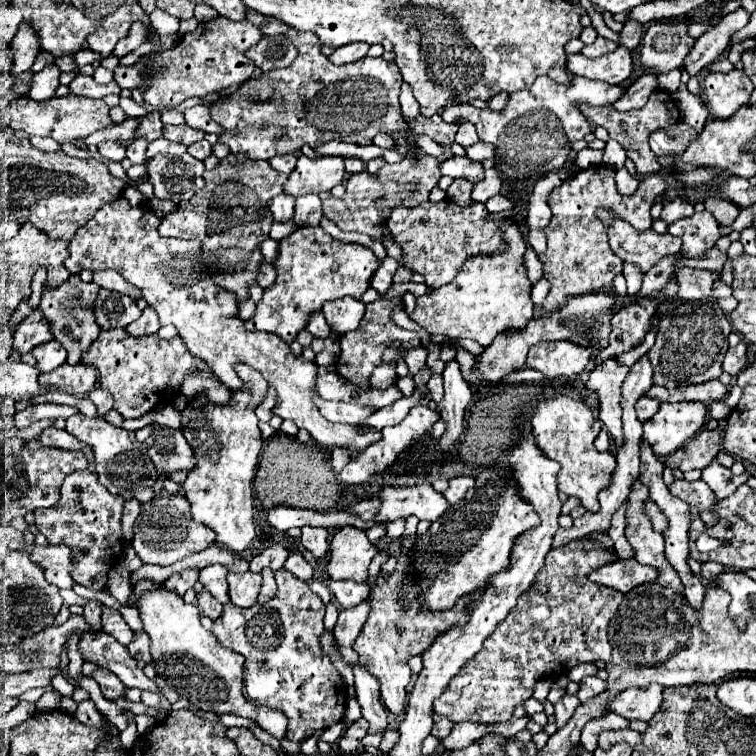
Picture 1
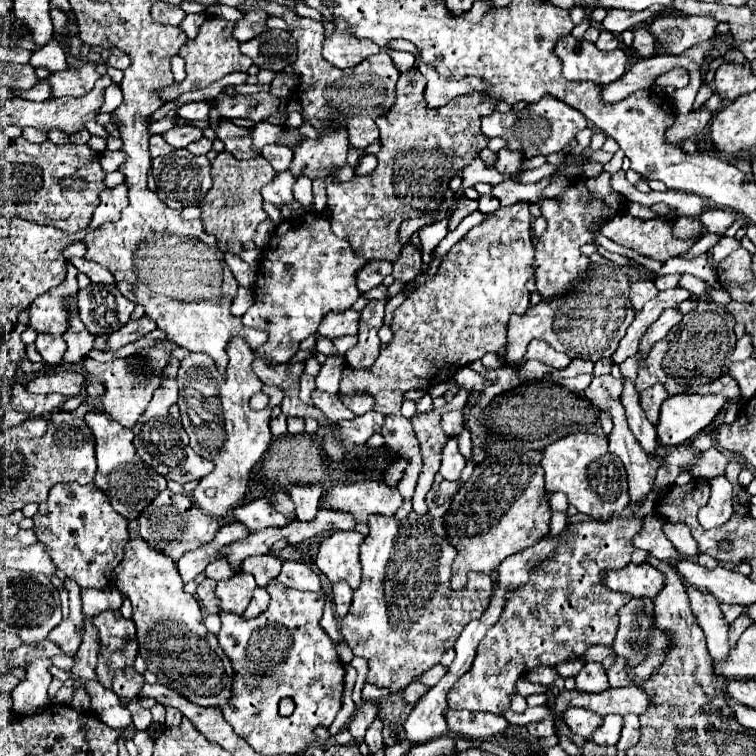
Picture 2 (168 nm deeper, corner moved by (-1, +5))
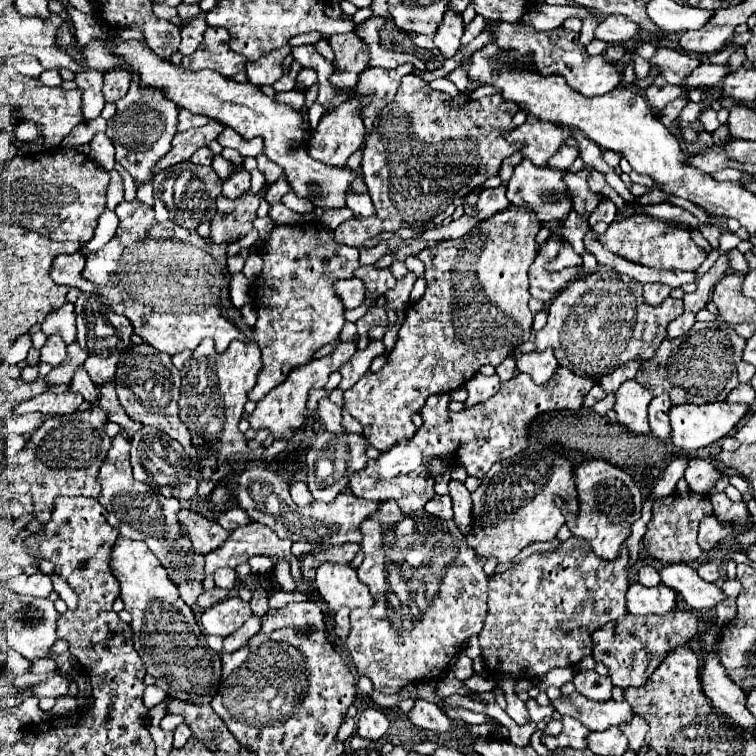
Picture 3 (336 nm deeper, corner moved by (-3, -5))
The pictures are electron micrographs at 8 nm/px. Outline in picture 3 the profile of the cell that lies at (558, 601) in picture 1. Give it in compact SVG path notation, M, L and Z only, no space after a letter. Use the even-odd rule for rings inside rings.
M571 536L553 552L535 552L517 568L503 574L495 574L489 580L489 614L479 636L481 656L487 662L489 672L499 676L519 678L539 678L551 668L569 668L581 662L593 650L591 634L609 620L621 618L625 608L625 592L631 584L631 564L627 546L621 544L619 556L611 562L595 558L589 550L589 542Z

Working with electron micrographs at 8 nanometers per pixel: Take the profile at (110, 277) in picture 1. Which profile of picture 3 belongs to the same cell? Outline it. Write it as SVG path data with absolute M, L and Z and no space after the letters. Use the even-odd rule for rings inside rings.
M75 252L71 256L57 256L53 262L53 270L51 270L51 278L57 284L65 284L65 286L77 286L79 290L87 290L87 292L95 292L95 284L87 282L81 272L85 266L85 256L81 252Z

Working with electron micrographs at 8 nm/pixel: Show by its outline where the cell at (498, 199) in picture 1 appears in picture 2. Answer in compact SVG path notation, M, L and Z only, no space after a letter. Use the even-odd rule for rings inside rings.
M481 196L479 198L479 212L481 214L489 214L489 212L493 212L493 210L497 210L499 208L499 200L497 198L493 198L493 196Z

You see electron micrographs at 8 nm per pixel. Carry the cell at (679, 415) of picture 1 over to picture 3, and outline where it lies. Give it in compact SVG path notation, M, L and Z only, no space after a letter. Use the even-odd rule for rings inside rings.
M713 402L713 404L681 404L669 410L671 418L671 440L679 450L697 450L709 446L711 442L723 438L749 410L747 404L729 404L729 402Z

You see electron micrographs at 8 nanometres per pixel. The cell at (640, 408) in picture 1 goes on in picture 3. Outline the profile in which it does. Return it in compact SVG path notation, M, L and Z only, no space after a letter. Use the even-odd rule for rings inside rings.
M659 394L651 400L649 404L649 426L651 426L651 432L659 438L667 438L669 436L669 412L671 408L671 400L669 400L669 394Z

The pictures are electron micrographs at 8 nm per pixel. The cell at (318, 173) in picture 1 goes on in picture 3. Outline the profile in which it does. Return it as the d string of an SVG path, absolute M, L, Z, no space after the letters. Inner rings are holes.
M361 98L361 100L345 100L343 104L339 104L337 108L333 108L331 112L327 112L321 120L317 130L313 132L307 152L315 158L321 160L327 166L345 166L347 158L359 150L365 142L365 126L361 120L361 108L369 104L369 98Z

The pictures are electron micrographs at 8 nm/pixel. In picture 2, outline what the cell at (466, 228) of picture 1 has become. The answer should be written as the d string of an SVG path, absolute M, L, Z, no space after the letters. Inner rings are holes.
M407 244L401 248L401 254L393 264L393 278L407 284L415 280L419 268L421 268L421 252L415 250L413 244Z

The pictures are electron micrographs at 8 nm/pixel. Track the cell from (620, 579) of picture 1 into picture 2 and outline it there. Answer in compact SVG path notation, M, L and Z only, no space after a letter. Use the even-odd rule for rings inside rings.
M629 564L617 572L607 572L603 576L603 582L615 592L623 592L635 598L655 598L657 592L663 590L665 576L651 564Z

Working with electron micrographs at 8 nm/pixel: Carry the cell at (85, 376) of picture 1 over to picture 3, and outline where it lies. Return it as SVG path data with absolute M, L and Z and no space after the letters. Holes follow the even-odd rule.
M71 390L63 394L43 392L31 400L25 400L13 408L15 414L27 414L27 412L43 412L43 414L71 414L79 408L83 402L81 394L75 394Z

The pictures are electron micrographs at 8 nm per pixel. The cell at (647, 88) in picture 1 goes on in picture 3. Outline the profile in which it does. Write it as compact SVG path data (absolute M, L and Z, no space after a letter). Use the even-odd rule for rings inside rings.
M701 64L699 68L695 68L685 82L681 84L683 92L691 92L695 88L707 88L713 84L719 84L723 80L723 76L729 74L727 66L717 66L717 64Z

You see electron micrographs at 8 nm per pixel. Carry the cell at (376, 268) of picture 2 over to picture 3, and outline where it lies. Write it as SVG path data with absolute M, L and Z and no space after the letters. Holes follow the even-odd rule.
M359 278L341 280L341 282L337 282L337 294L341 294L341 300L345 302L345 308L357 308L367 298L365 282L359 280Z

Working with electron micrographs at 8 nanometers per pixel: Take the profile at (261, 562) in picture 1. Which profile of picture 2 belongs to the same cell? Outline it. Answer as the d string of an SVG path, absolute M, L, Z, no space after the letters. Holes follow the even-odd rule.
M263 554L263 556L251 556L247 560L243 560L241 564L241 572L255 576L257 586L265 588L273 578L279 576L281 572L281 560L273 554Z

